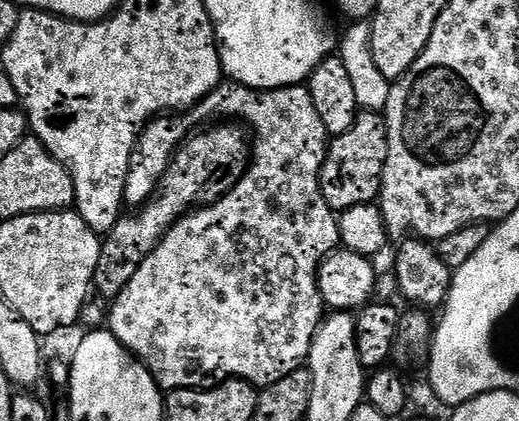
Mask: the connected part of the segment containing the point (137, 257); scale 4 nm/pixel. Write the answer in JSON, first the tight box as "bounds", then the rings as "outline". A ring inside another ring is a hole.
{"bounds":[93,121,251,301],"outline":[[[222,121],[191,134],[174,152],[168,169],[150,200],[133,213],[123,214],[102,239],[100,261],[96,264],[94,274],[93,290],[97,298],[113,301],[120,293],[124,293],[128,281],[136,277],[136,269],[140,269],[142,262],[155,251],[158,242],[170,232],[171,227],[191,209],[224,198],[246,176],[246,168],[251,159],[251,136],[247,128],[237,122]]]}

